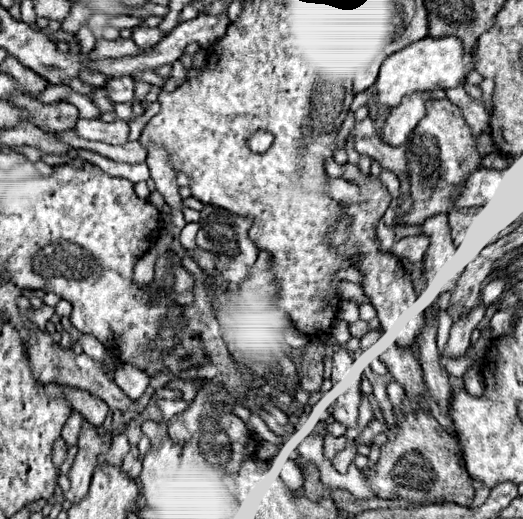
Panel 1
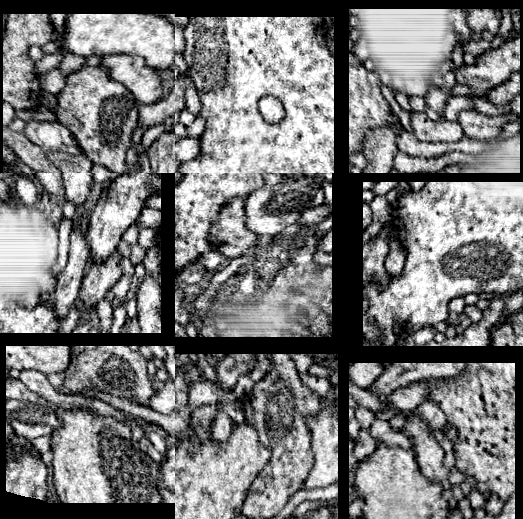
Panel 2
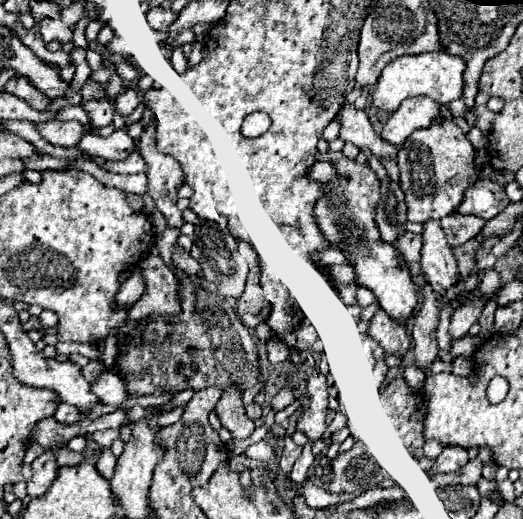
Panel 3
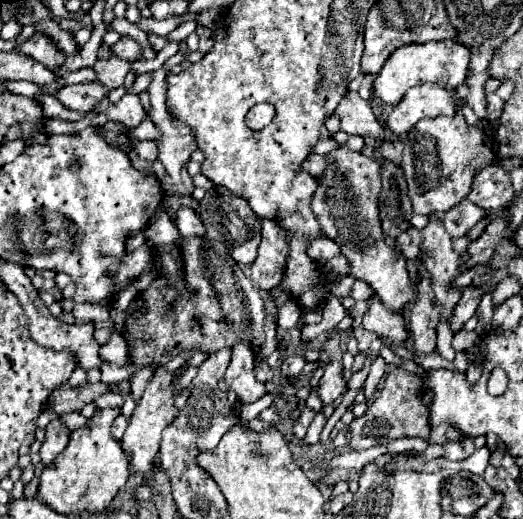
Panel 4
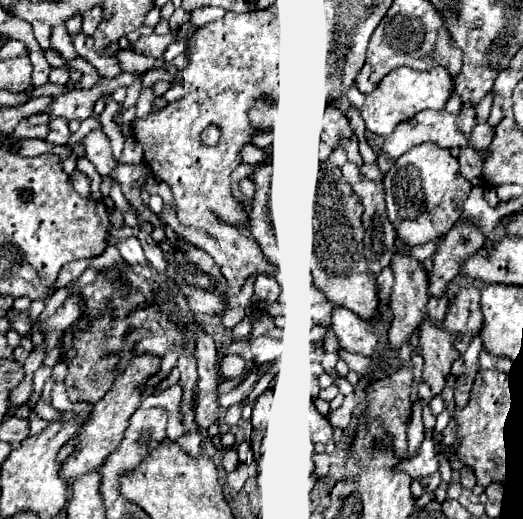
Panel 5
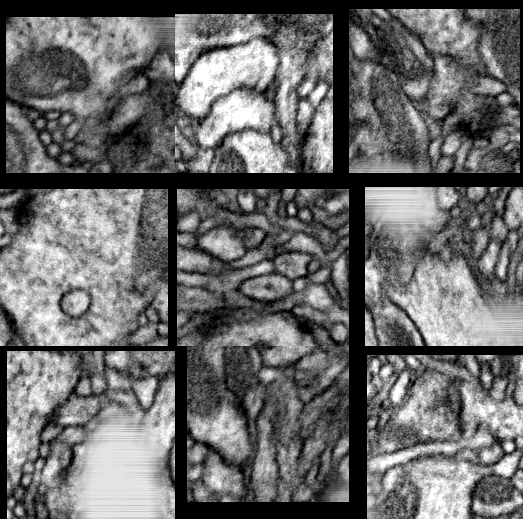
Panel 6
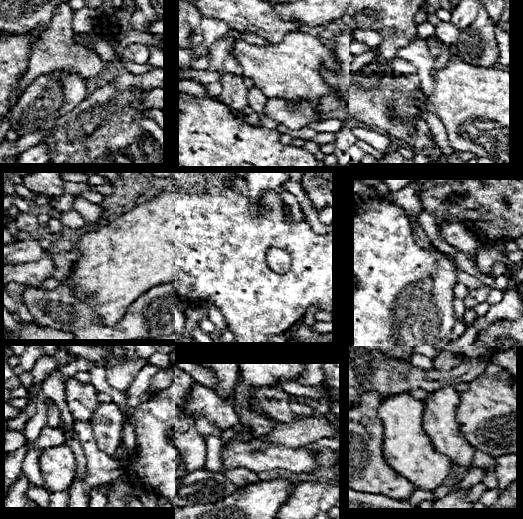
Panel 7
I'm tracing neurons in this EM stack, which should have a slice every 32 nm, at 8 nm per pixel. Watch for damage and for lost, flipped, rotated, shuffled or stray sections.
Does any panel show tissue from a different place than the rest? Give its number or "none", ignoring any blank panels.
none

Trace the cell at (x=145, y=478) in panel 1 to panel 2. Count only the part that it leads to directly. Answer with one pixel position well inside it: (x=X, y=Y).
(x=329, y=440)

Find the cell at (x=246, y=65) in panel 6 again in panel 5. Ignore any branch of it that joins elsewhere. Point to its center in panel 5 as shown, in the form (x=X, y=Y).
(x=402, y=95)

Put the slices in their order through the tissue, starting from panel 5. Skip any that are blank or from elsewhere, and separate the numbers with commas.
5, 7, 6, 4, 3, 2, 1

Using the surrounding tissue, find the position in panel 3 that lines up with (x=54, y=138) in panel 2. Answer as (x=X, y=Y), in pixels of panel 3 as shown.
(x=477, y=201)

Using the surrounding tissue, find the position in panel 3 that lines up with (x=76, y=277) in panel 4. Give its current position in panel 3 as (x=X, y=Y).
(x=63, y=313)

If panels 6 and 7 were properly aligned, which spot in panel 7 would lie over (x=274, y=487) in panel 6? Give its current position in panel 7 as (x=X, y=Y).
(x=320, y=448)

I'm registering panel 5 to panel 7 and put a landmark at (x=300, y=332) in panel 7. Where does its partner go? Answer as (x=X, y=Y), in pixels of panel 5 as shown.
(x=141, y=176)

